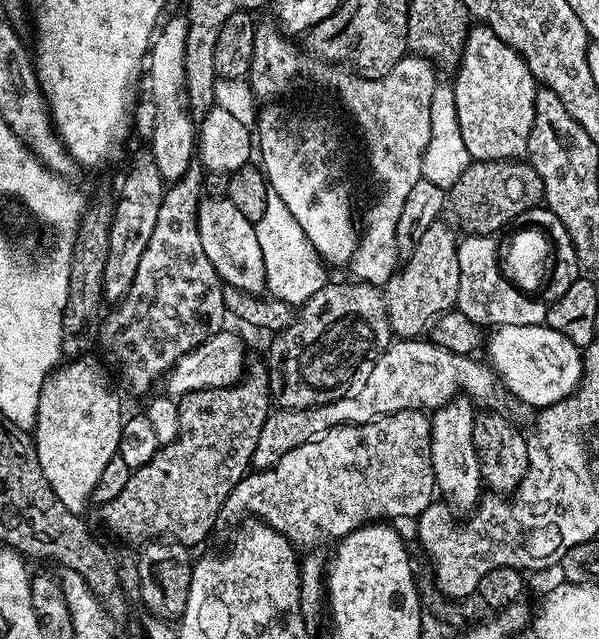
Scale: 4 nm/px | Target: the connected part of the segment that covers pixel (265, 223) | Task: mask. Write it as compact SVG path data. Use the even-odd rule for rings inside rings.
M268 189L262 216L254 225L258 246L262 252L266 291L294 308L306 304L317 290L321 290L328 283L326 265L275 191Z

